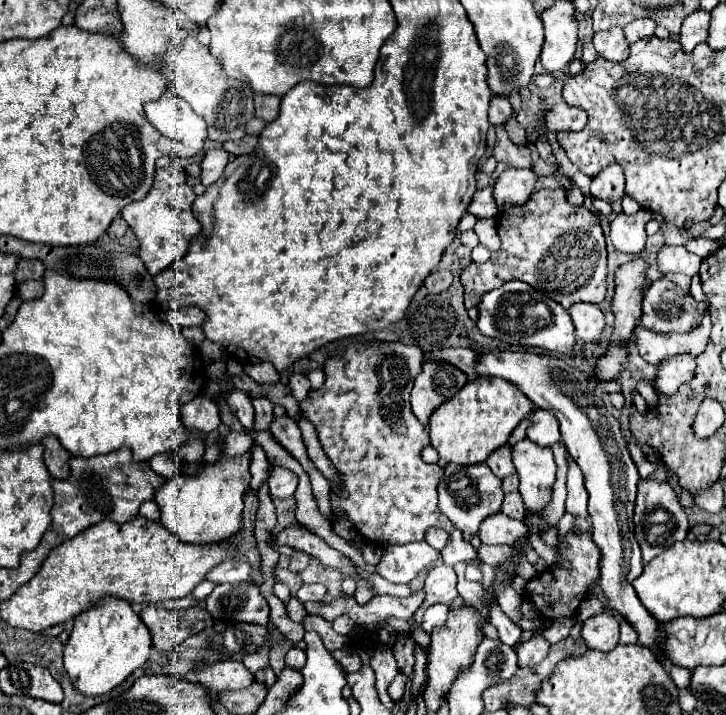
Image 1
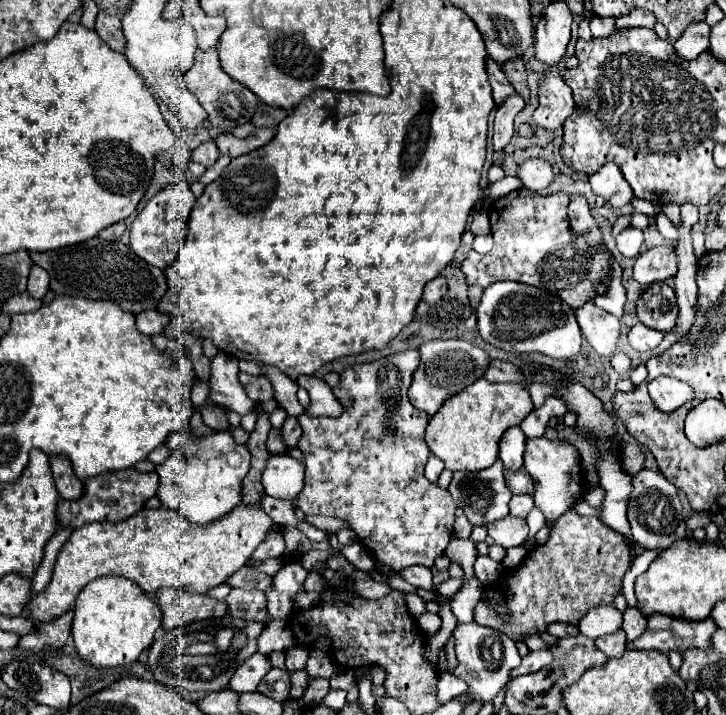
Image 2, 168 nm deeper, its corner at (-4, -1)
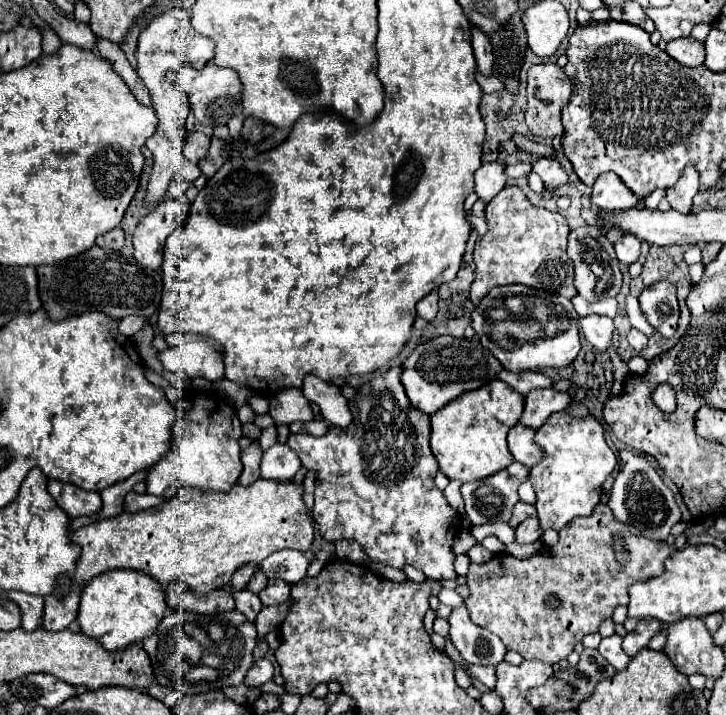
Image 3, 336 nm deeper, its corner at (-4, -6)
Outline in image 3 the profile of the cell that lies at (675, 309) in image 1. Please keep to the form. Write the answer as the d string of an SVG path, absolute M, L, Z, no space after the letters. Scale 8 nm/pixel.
M657 281L643 289L639 295L639 307L655 331L663 337L673 337L679 321L677 287L673 283Z

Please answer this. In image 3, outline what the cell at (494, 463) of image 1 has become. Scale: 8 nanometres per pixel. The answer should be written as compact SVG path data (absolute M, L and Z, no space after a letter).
M517 423L511 431L509 431L509 451L513 455L515 461L523 463L525 467L533 467L535 461L539 461L539 457L543 457L543 449L539 449L539 445L535 445L535 429L527 429L525 425Z

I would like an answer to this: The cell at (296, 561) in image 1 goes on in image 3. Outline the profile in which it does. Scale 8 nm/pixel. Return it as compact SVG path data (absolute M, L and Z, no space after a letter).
M269 579L267 587L259 593L263 605L281 605L289 599L289 583L281 579Z

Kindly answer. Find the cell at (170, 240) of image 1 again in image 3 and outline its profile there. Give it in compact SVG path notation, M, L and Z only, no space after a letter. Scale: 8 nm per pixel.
M167 199L159 203L141 223L133 235L135 259L149 269L159 269L167 237L177 231L189 217L191 203L187 199Z

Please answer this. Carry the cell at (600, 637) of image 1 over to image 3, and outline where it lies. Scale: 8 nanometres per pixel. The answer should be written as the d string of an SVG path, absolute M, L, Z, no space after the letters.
M617 633L611 635L611 637L605 637L605 639L599 643L597 651L599 651L617 671L623 671L623 669L627 667L627 663L629 663L629 657L627 657L625 651L621 649L621 637L619 637Z

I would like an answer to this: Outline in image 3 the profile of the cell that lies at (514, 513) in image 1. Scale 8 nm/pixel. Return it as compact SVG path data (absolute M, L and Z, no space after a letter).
M517 501L517 505L513 507L513 517L509 521L509 525L515 529L521 521L525 521L527 517L533 517L535 515L535 507L531 503L523 503L523 501Z

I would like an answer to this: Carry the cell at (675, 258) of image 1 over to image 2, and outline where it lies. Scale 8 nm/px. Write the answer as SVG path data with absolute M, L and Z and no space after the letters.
M655 246L643 252L635 266L633 266L633 278L641 284L653 284L663 282L677 272L677 256L675 248L669 246Z

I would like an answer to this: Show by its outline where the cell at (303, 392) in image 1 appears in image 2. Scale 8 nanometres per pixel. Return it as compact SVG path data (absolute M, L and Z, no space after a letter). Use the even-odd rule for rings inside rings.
M299 376L297 384L309 392L311 406L307 408L307 412L311 416L339 416L343 412L343 406L339 404L339 400L333 396L331 388L321 378ZM339 406L341 406L341 410L339 410Z

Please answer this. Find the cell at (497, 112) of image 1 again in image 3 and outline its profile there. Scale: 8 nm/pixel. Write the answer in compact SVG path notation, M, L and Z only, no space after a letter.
M473 27L473 33L471 33L471 47L477 59L477 69L483 75L491 75L491 63L493 63L491 43L489 43L489 37L483 31L479 31L477 27Z

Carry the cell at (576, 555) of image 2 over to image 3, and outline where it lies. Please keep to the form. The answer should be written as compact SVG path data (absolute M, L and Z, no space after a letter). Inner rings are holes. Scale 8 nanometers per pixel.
M599 503L591 517L573 519L559 535L561 537L559 537L557 545L543 547L531 559L523 561L509 553L495 553L491 561L481 563L481 565L471 563L471 567L467 571L467 585L471 591L471 597L465 601L465 605L471 613L471 621L475 625L495 633L497 637L501 637L503 645L507 649L521 653L523 659L545 661L549 665L555 665L555 663L561 663L563 659L567 659L567 655L575 649L577 643L581 643L581 639L587 633L595 633L599 629L601 621L611 617L611 613L617 605L627 605L627 601L629 601L627 589L633 583L649 581L651 577L661 575L665 569L665 565L663 565L665 559L673 553L673 549L669 547L667 541L651 541L647 537L633 535L627 529L627 525L623 525L621 521L615 519L615 515L611 513L611 509L605 503ZM615 531L621 531L625 535L625 543L631 553L631 559L627 565L621 565L613 555L611 537ZM549 593L555 593L561 599L559 609L549 609L543 605L543 599Z

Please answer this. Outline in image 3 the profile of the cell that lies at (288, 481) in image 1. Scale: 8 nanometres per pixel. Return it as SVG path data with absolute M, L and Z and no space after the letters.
M275 443L263 453L261 459L261 477L275 481L289 481L299 471L301 461L289 445Z

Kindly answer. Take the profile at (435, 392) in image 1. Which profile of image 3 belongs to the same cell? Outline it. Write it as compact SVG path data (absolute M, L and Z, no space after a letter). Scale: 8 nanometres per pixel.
M439 335L419 343L415 351L403 361L401 383L411 405L427 415L433 415L459 395L491 383L501 369L503 365L499 365L499 361L495 361L495 357L491 357L491 353L487 353L479 341Z

